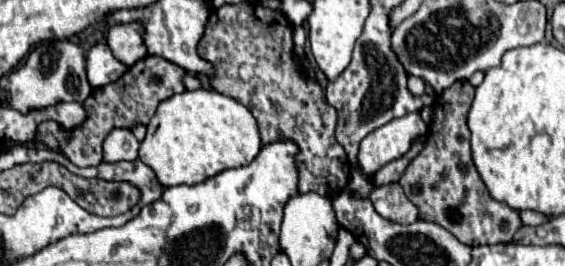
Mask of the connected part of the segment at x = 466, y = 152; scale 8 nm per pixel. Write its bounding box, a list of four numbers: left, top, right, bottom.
[399,82,521,246]

